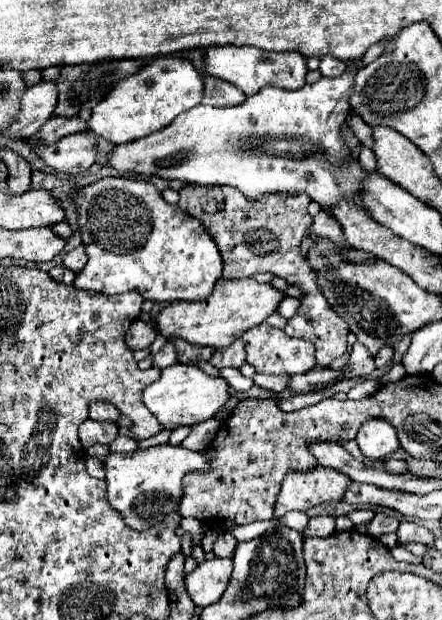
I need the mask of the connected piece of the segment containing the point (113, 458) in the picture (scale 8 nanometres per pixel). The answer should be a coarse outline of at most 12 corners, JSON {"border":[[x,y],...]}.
{"border":[[167,443],[111,453],[111,507],[145,531],[177,511],[205,453]]}

